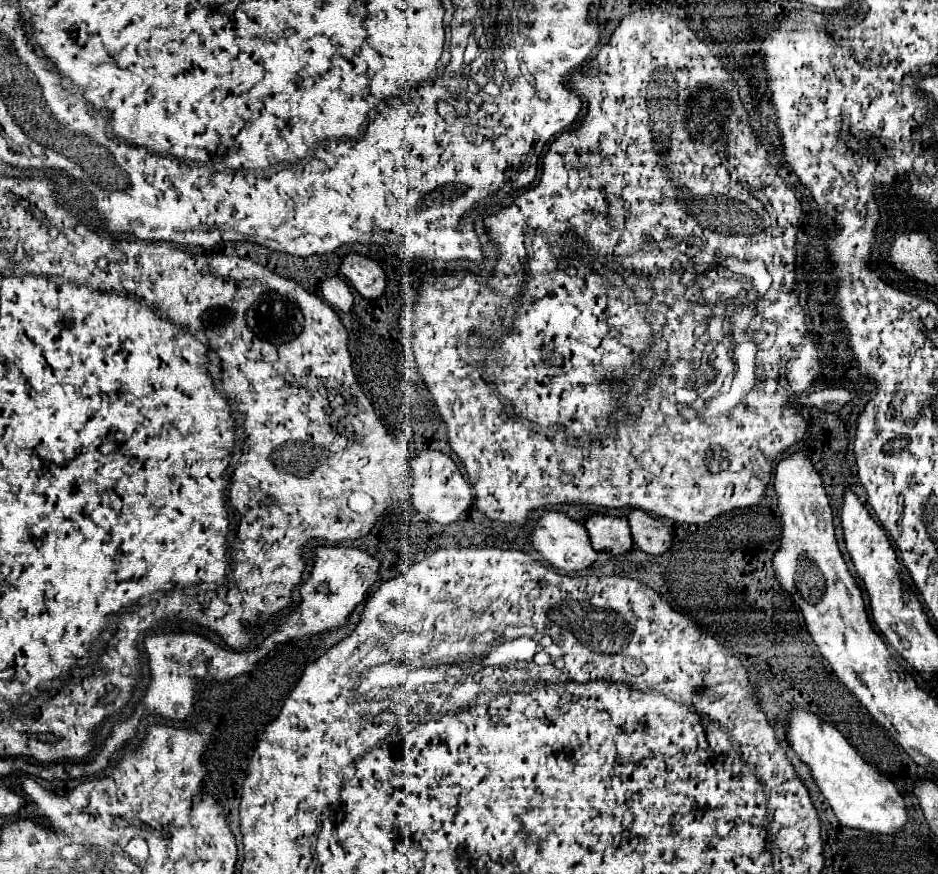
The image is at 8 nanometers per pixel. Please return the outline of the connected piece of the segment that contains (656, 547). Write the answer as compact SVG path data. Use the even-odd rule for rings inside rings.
M634 508L628 514L628 522L630 522L630 530L632 530L632 540L640 550L656 556L670 548L672 536L658 518Z

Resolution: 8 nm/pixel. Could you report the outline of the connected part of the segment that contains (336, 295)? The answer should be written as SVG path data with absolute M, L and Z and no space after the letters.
M328 278L328 280L320 286L320 290L322 290L324 300L326 300L330 306L338 308L340 312L350 312L350 308L354 306L354 296L352 296L350 286L346 284L344 278Z

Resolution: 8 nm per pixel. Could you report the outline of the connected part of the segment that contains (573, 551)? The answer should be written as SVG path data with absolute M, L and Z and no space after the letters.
M548 510L540 516L536 528L530 532L528 536L528 544L544 558L548 560L554 568L558 570L566 570L566 572L574 572L574 570L584 570L588 568L594 560L596 560L596 550L592 548L590 540L588 540L588 532L584 530L582 524L574 522L572 518L568 518L562 512L554 512Z

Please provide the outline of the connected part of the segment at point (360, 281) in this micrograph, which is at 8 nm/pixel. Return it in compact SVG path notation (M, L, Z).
M348 254L340 266L342 274L352 282L360 296L378 300L386 292L386 274L380 264L362 254Z

